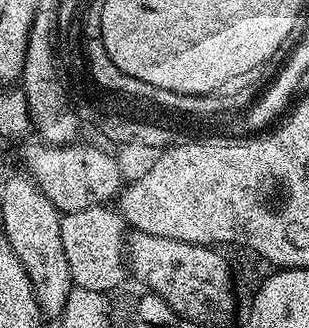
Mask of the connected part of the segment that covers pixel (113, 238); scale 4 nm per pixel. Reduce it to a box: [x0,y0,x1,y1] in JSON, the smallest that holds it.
[59,204,127,295]

